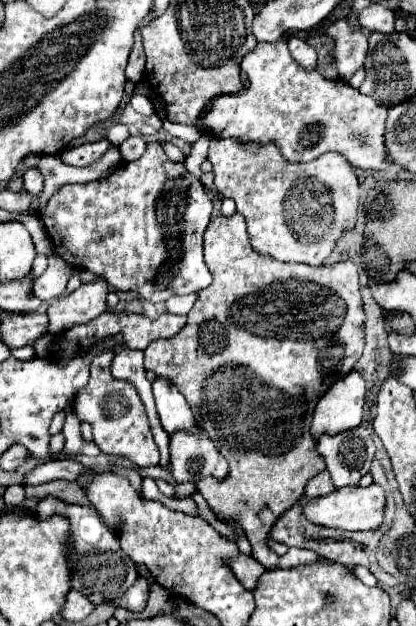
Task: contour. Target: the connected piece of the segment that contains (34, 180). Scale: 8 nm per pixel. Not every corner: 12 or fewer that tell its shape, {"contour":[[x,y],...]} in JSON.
{"contour":[[38,168],[26,170],[24,184],[32,196],[44,190]]}

